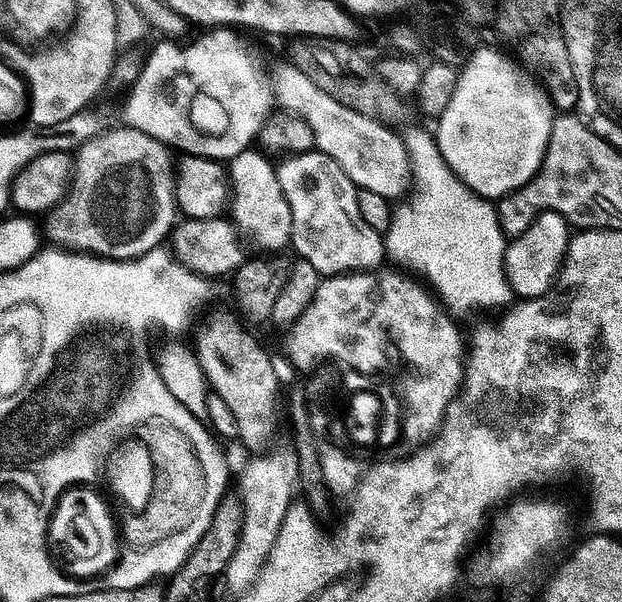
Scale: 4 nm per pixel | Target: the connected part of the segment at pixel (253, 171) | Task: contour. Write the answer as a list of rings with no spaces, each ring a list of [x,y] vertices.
[[[258,150],[241,152],[235,160],[229,161],[231,198],[228,212],[241,235],[247,241],[250,239],[259,248],[259,253],[282,254],[291,247],[292,209],[280,188],[278,169],[270,161]]]

